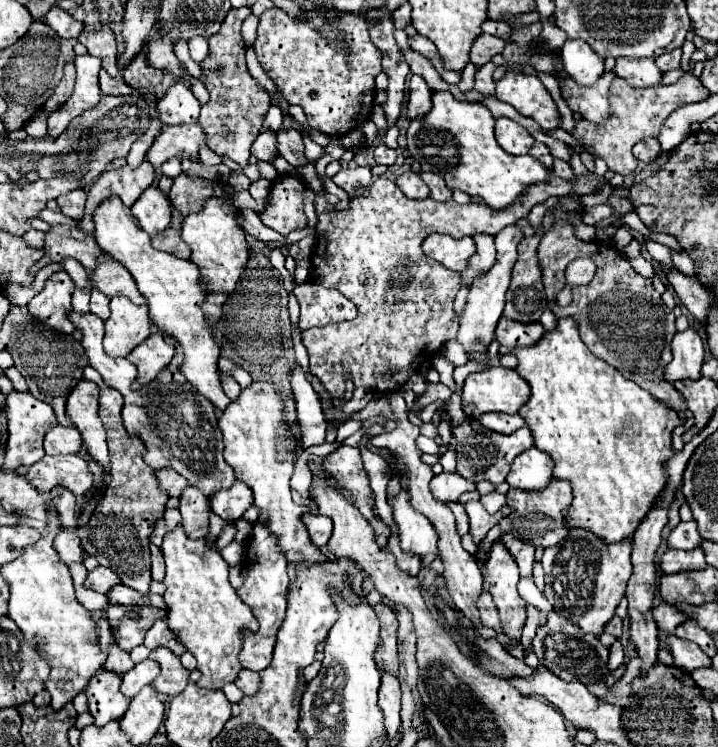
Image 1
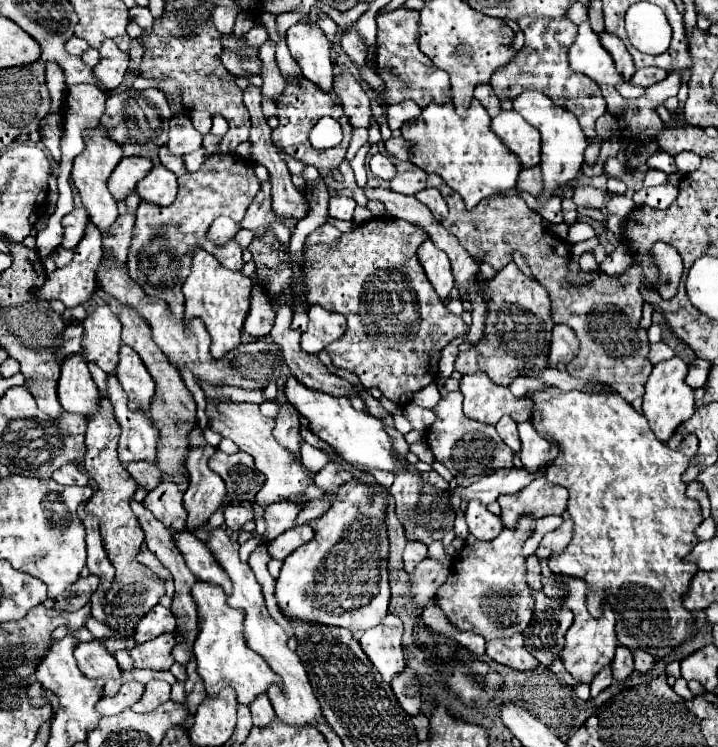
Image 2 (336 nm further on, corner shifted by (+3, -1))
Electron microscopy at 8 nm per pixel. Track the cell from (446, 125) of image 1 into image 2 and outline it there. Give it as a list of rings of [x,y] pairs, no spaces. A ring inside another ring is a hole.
[[[472,99],[464,117],[458,117],[454,103],[430,103],[422,113],[402,127],[402,137],[410,143],[410,161],[426,173],[438,173],[454,191],[460,193],[466,207],[476,207],[482,199],[502,195],[516,187],[522,165],[490,129],[490,115]]]

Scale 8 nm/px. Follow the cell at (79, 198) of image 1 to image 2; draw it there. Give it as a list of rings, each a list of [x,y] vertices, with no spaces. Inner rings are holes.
[[[84,207],[74,209],[68,215],[64,215],[64,219],[62,219],[62,227],[64,227],[62,247],[74,249],[82,241],[84,233],[86,233],[86,227],[88,227],[88,221],[90,221],[90,217],[88,217]]]

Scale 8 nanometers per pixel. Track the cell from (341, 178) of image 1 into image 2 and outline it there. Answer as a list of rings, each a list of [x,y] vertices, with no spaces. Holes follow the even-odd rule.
[[[334,195],[330,199],[330,215],[336,217],[336,219],[352,219],[352,213],[354,213],[354,207],[356,207],[356,201],[352,197],[346,197],[346,195]]]

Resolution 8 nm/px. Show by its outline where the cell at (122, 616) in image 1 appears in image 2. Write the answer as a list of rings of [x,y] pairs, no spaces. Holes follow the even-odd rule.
[[[156,605],[138,621],[134,639],[136,643],[146,643],[162,633],[174,633],[174,629],[176,629],[176,619],[172,611],[162,605]]]

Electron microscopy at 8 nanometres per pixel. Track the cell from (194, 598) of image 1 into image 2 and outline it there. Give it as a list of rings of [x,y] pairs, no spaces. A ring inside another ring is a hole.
[[[196,581],[192,587],[192,597],[198,607],[198,621],[200,621],[200,633],[194,643],[198,673],[204,679],[208,695],[216,695],[222,687],[230,685],[238,695],[238,703],[250,705],[256,695],[266,693],[270,683],[280,683],[280,677],[270,669],[270,665],[262,655],[254,653],[244,643],[242,633],[244,613],[240,609],[228,607],[224,595],[226,593],[220,585],[212,585],[206,581]]]

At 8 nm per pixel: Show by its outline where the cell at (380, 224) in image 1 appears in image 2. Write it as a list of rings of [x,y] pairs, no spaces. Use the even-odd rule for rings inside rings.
[[[372,219],[368,223],[356,225],[354,231],[344,233],[338,245],[308,245],[304,263],[306,299],[308,305],[320,305],[326,311],[336,311],[346,315],[346,333],[330,343],[324,351],[330,355],[334,367],[348,369],[356,373],[366,389],[380,389],[386,399],[396,405],[406,405],[412,401],[414,393],[436,381],[440,351],[454,337],[468,333],[468,325],[460,315],[448,311],[446,303],[432,291],[420,261],[416,259],[416,249],[426,241],[422,227],[412,225],[404,219]]]

